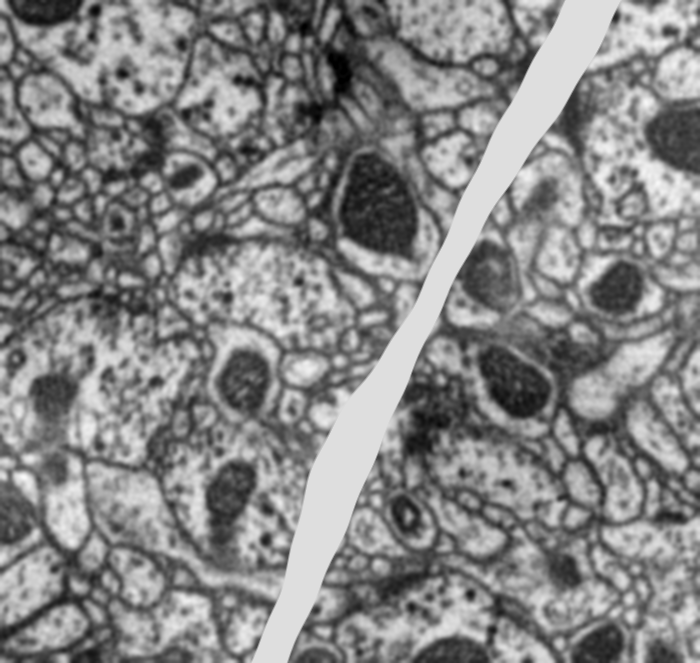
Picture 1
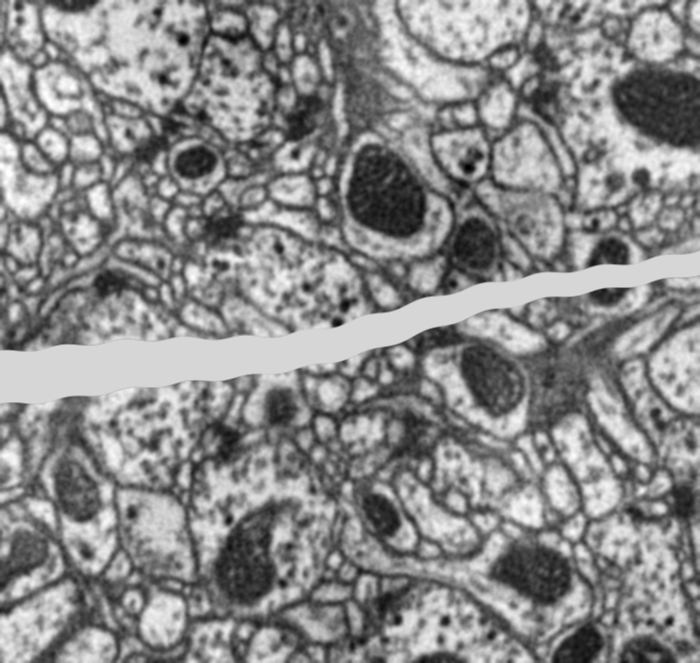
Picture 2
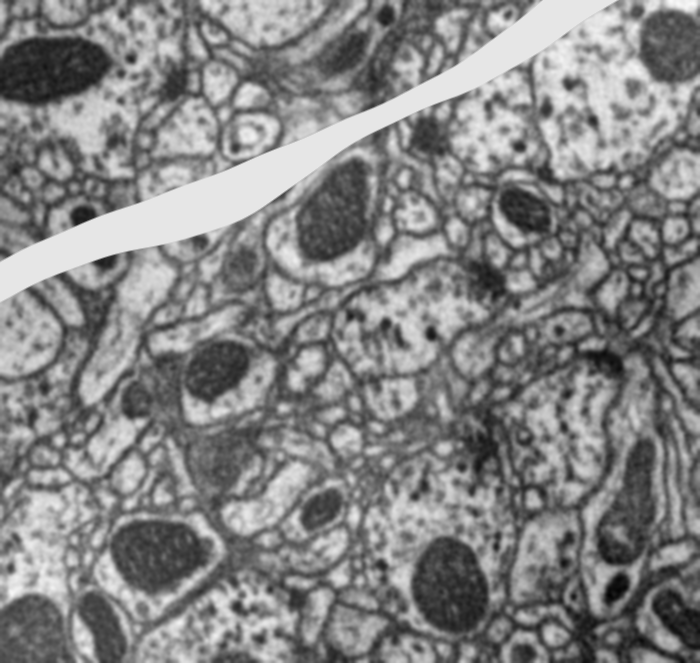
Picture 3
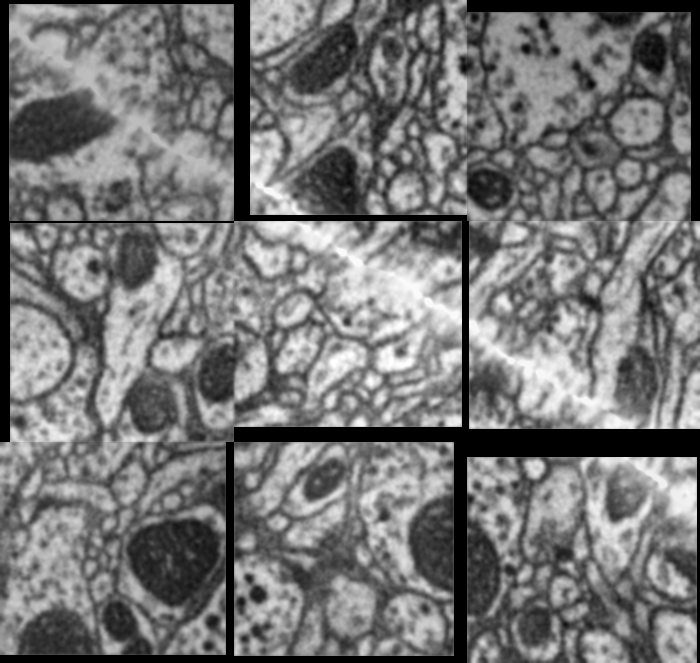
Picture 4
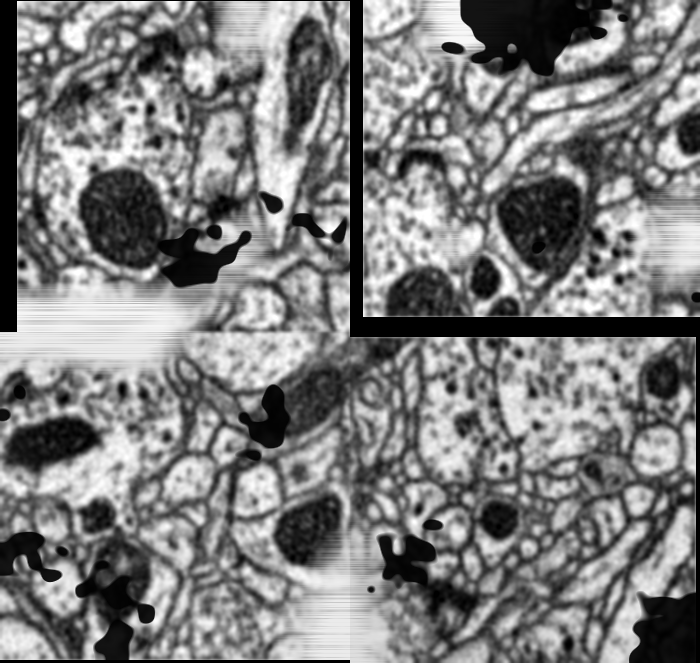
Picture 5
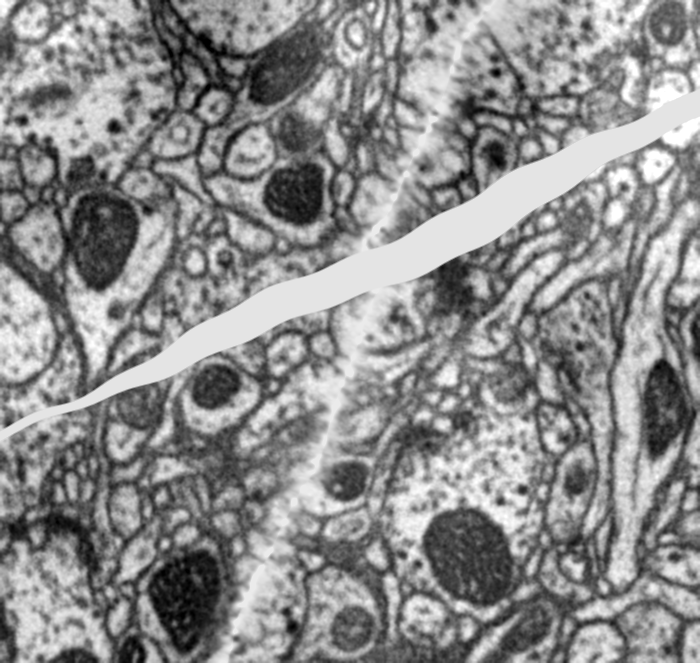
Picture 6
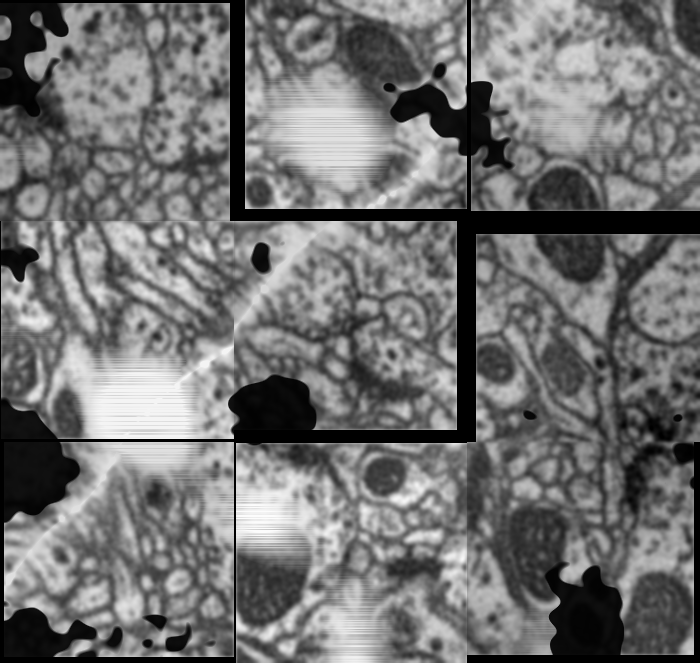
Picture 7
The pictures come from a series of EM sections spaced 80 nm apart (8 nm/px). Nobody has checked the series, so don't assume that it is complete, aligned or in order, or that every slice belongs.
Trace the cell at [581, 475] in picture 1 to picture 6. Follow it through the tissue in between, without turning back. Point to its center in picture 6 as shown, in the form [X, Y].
[126, 510]

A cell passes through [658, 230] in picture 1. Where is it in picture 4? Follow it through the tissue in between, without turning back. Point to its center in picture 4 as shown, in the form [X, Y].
[64, 211]

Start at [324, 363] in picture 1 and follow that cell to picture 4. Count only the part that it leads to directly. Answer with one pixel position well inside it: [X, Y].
[397, 357]

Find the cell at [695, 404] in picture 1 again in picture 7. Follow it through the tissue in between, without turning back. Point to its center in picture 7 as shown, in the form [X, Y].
[685, 288]

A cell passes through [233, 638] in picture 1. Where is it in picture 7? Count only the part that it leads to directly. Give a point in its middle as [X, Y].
[327, 627]

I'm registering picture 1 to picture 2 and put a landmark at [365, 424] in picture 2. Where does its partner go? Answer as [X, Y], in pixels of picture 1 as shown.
[338, 400]

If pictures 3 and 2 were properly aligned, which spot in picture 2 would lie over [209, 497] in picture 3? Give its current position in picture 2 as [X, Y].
[483, 511]

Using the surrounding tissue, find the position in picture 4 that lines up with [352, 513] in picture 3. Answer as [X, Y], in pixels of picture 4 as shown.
[349, 485]

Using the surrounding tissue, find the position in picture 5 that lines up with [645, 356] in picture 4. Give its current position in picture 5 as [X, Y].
[314, 42]

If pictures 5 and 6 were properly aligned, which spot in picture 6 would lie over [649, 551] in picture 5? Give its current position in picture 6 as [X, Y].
[665, 219]

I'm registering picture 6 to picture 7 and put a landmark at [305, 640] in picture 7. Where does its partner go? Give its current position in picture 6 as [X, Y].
[444, 626]

